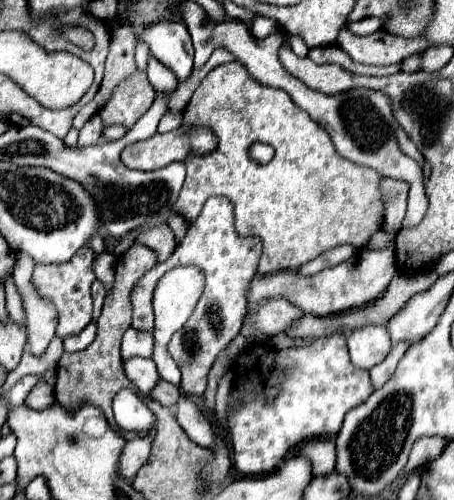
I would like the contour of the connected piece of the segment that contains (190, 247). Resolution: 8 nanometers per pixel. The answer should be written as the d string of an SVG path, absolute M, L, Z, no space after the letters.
M211 197L205 201L201 215L189 223L187 235L179 241L173 255L157 263L153 269L149 269L139 283L135 285L131 293L131 305L133 305L133 327L139 331L153 331L153 309L151 309L151 297L157 281L163 273L177 265L195 265L205 275L205 289L203 295L189 317L189 321L171 337L167 349L171 357L177 361L183 377L181 377L181 389L183 395L189 397L201 397L207 387L207 373L213 365L213 361L219 357L219 353L239 335L239 329L243 325L243 319L247 315L247 285L255 277L257 261L261 255L261 239L257 237L239 237L233 227L233 205L227 197Z

